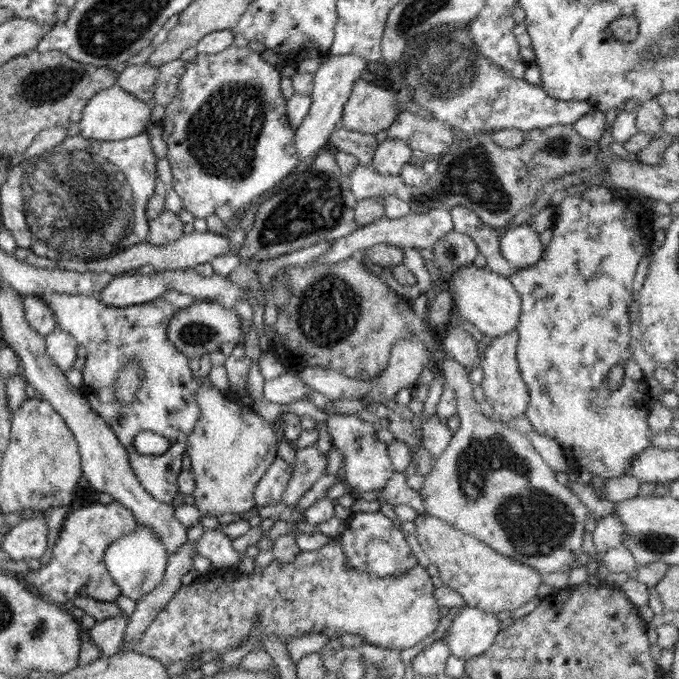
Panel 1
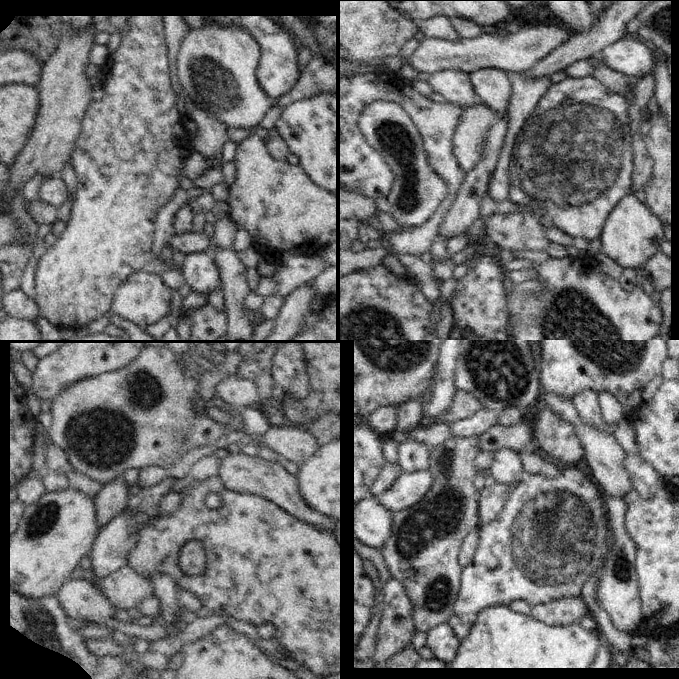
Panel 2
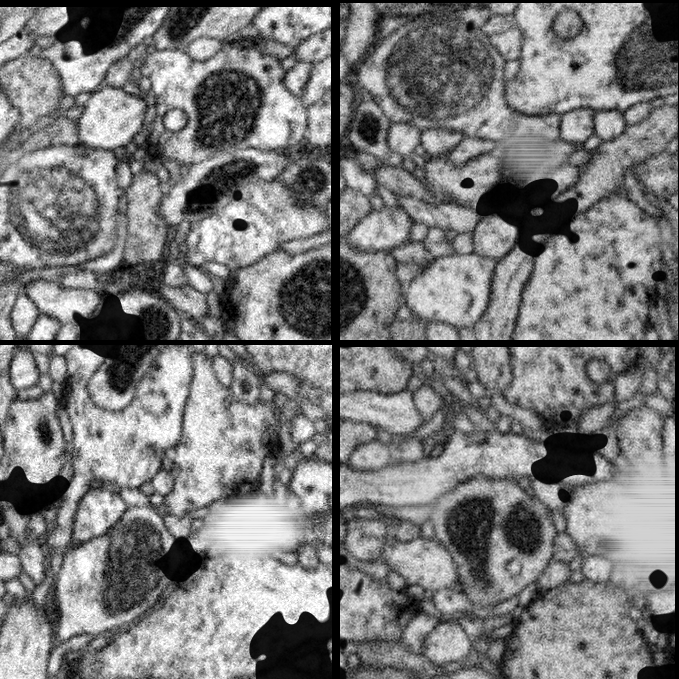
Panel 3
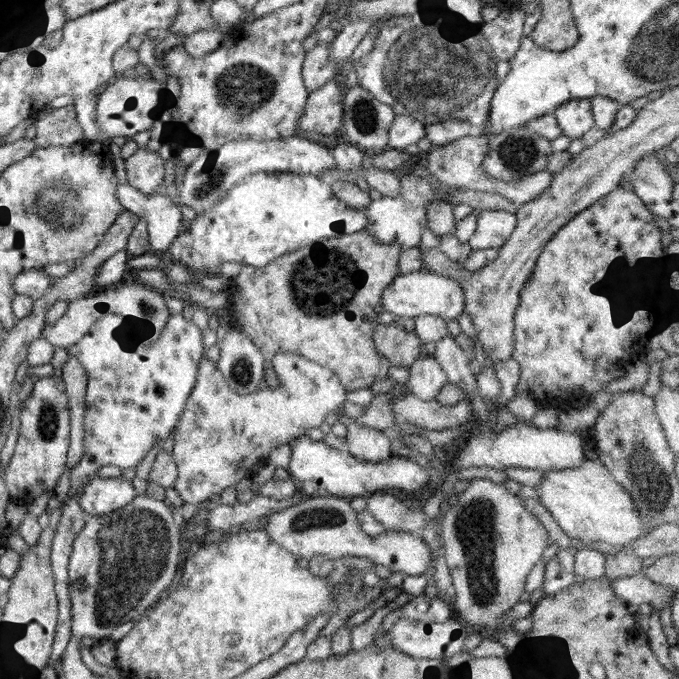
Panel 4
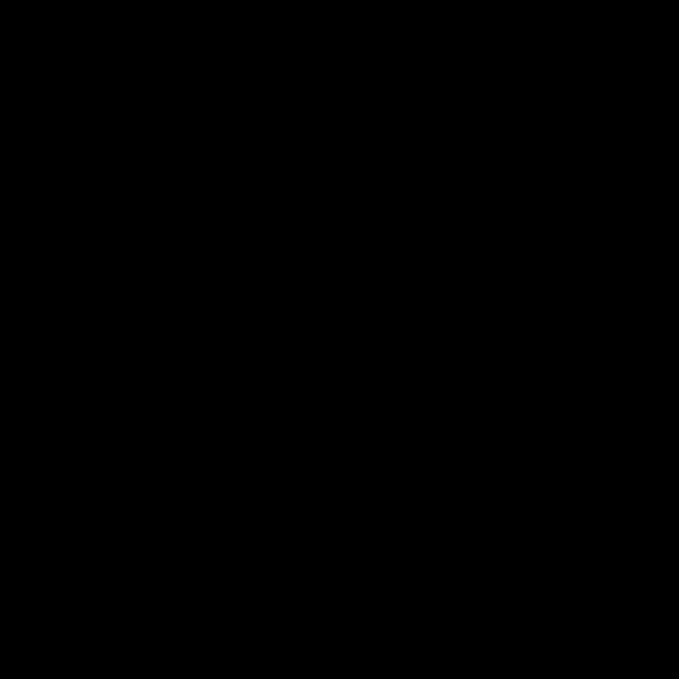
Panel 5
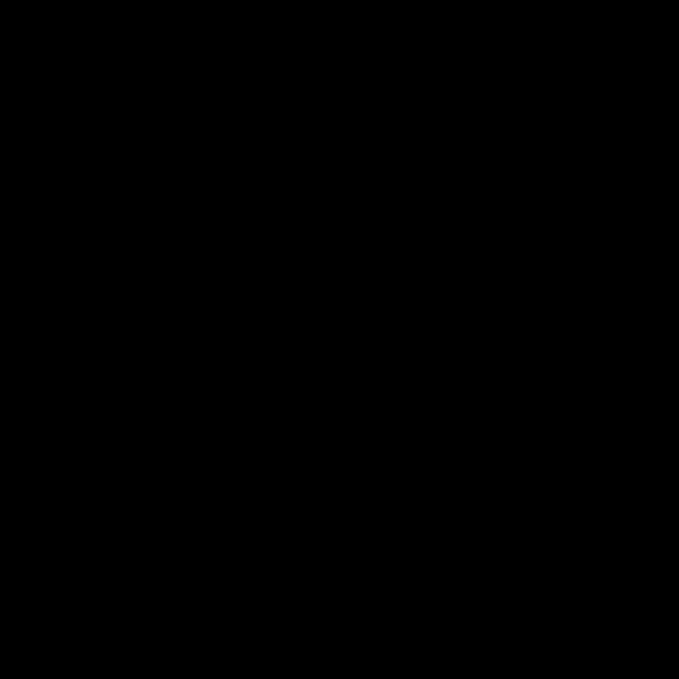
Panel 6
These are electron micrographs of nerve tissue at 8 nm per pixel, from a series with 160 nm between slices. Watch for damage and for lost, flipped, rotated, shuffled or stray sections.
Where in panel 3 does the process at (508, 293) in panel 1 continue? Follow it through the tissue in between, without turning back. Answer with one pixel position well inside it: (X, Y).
(456, 290)

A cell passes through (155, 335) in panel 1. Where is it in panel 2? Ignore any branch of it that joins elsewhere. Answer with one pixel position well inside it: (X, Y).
(325, 132)

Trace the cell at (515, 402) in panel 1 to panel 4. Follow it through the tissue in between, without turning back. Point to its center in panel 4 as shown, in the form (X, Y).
(491, 296)

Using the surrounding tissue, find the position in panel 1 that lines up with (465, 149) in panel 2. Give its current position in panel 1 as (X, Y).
(110, 300)

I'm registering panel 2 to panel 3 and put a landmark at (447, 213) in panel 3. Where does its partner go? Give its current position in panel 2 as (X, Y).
(424, 482)

